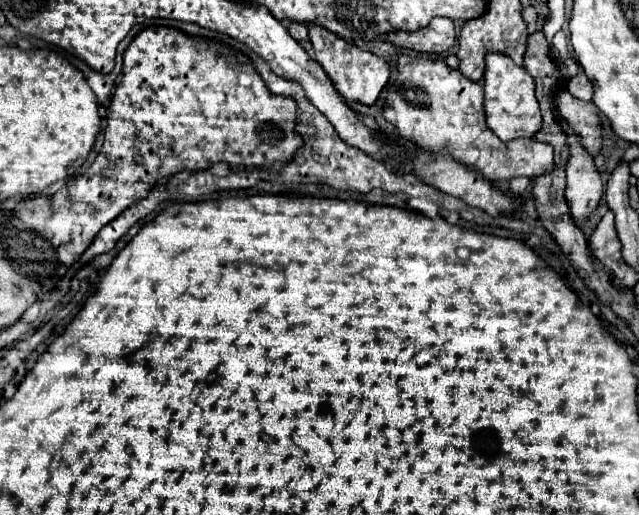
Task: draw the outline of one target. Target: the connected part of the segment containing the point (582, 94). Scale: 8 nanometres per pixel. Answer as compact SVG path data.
M583 72L569 80L567 90L580 100L592 101L593 85Z

